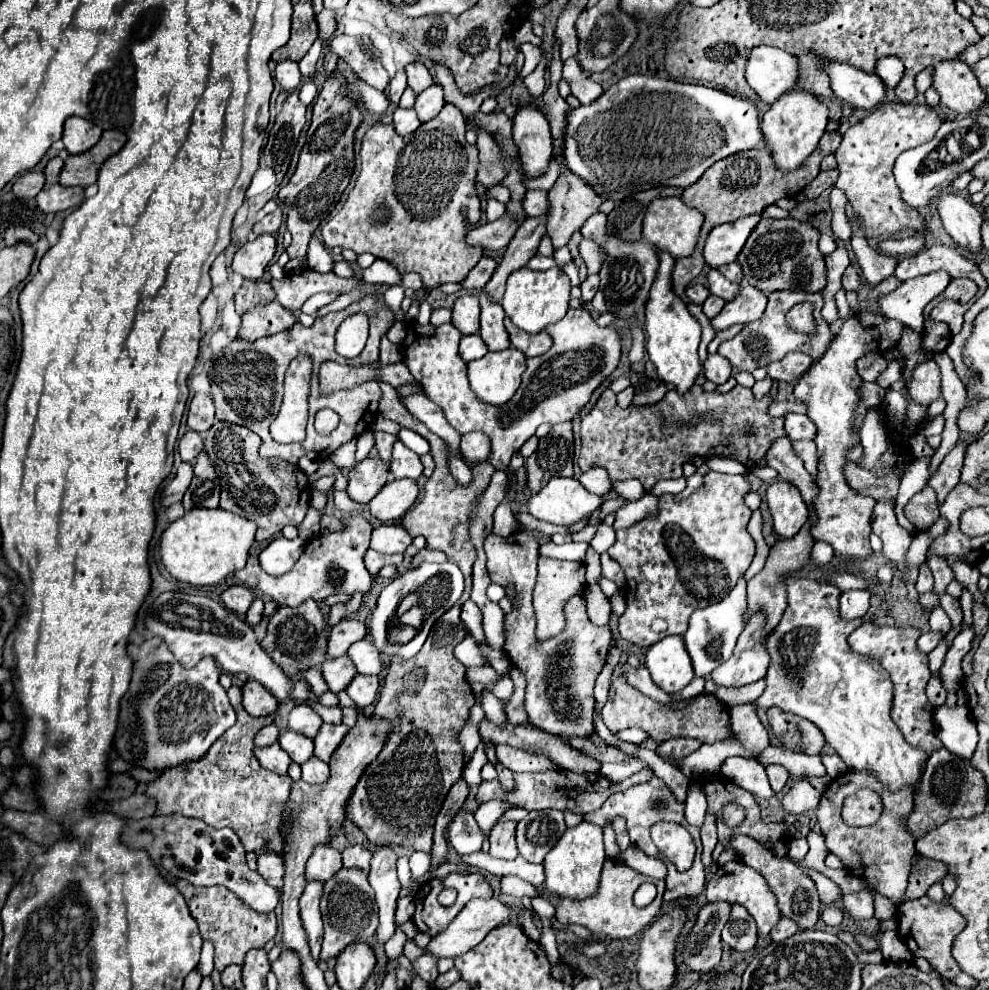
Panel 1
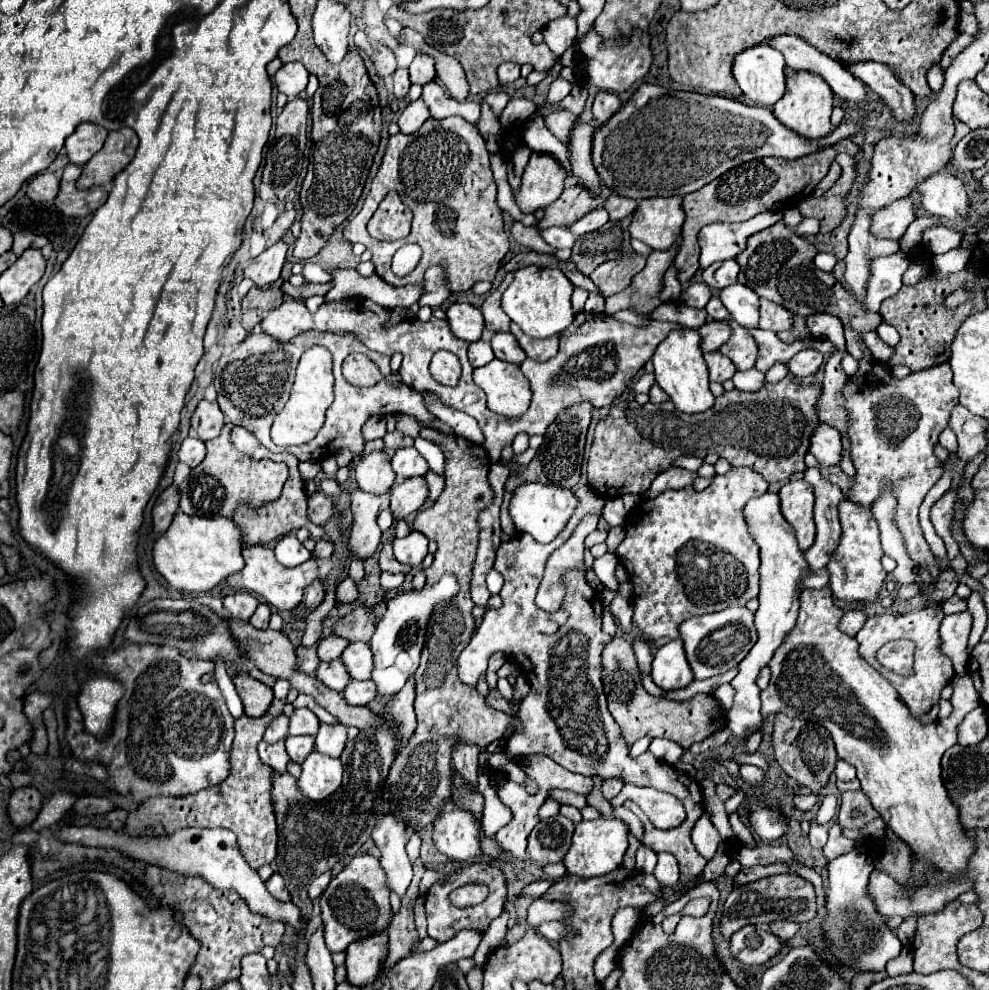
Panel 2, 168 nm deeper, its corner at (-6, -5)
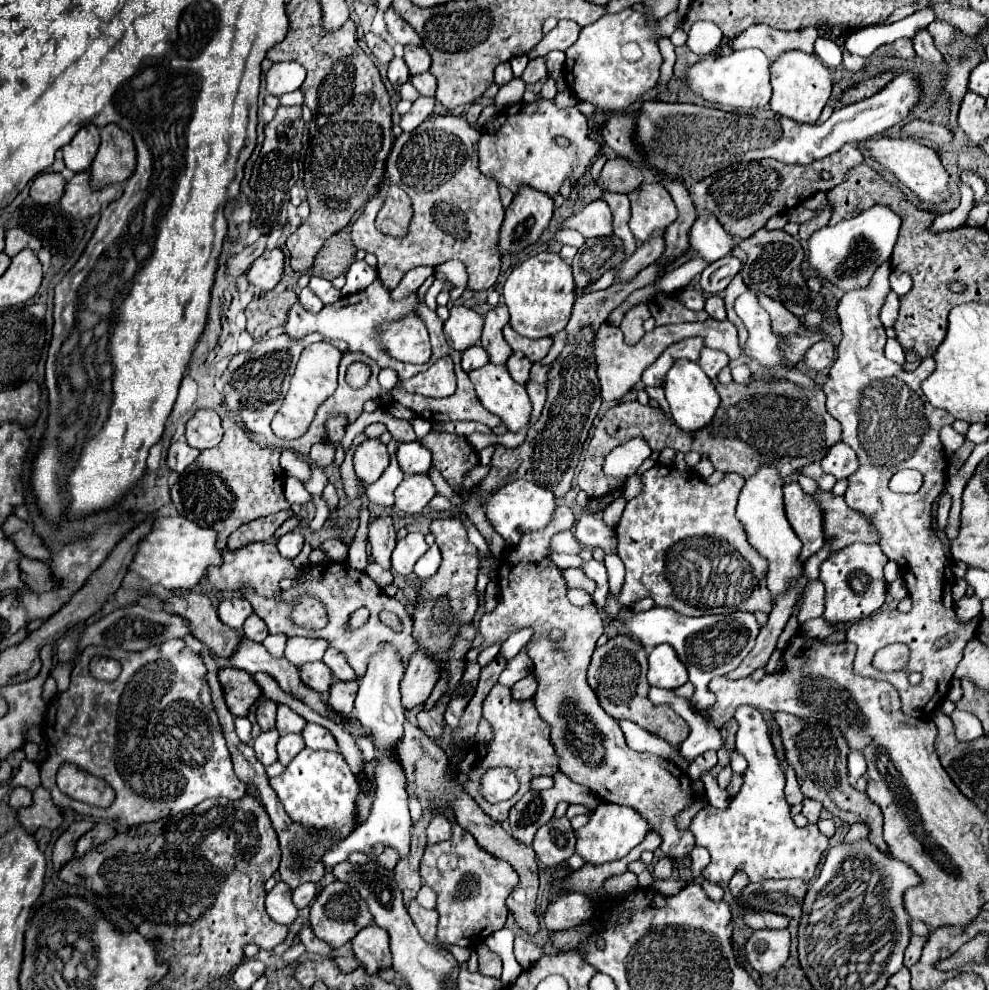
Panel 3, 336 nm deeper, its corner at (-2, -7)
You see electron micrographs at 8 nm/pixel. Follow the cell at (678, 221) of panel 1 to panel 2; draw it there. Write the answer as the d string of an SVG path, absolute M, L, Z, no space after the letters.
M679 196L645 198L639 202L629 232L653 250L669 250L681 236L685 212Z

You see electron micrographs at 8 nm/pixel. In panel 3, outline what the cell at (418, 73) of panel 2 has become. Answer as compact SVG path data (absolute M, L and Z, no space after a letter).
M405 46L405 64L411 76L423 74L431 66L431 58L423 46Z

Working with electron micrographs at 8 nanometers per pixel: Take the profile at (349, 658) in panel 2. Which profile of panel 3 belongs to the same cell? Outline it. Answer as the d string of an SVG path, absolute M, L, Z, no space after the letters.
M329 648L329 650L325 652L323 662L331 668L331 672L333 672L333 676L335 676L337 680L345 680L345 682L349 682L349 680L357 680L355 670L349 666L349 662L345 660L345 656L339 654L335 648Z

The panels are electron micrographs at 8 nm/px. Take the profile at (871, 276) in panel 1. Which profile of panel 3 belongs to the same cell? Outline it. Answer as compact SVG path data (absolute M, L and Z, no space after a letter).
M891 290L891 292L887 294L883 306L881 306L881 316L879 316L879 320L881 320L881 324L883 324L885 328L891 328L891 326L895 324L897 310L899 310L899 296Z

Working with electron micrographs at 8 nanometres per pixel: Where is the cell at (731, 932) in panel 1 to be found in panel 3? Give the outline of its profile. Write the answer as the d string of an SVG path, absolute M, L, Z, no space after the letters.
M789 930L753 932L745 942L745 956L757 972L777 972L789 958Z

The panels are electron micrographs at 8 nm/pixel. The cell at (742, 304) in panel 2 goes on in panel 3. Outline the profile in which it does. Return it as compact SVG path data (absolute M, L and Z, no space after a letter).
M747 290L735 300L733 308L749 332L743 352L751 358L749 368L753 380L763 378L759 374L759 366L785 366L785 360L779 354L779 336L773 336L769 314L759 306L757 296Z

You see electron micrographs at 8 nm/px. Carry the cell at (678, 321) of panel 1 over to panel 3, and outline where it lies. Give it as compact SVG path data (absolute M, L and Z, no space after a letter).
M675 360L665 376L663 390L665 390L665 398L669 402L673 420L685 432L697 430L697 428L703 428L705 424L709 424L719 406L719 394L715 392L715 386L711 384L711 380L707 378L707 374L701 370L701 366L697 362Z

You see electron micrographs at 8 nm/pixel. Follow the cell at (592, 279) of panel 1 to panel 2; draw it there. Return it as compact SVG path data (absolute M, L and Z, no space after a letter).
M633 252L629 256L621 256L617 260L597 266L589 278L595 282L595 286L601 290L601 294L607 298L611 294L625 290L631 284L631 278L643 270L645 262L647 262L645 256Z

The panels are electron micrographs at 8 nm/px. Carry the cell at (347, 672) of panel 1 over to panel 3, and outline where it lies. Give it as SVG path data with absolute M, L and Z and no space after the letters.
M309 662L301 666L301 680L319 694L329 694L333 684L333 674L327 664L323 662Z

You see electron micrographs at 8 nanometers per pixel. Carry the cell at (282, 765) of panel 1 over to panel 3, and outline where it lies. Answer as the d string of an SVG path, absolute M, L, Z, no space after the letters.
M269 730L269 732L261 732L261 736L257 736L257 740L253 742L255 754L261 760L263 766L269 766L273 762L277 762L277 740L279 740L279 732L277 730Z

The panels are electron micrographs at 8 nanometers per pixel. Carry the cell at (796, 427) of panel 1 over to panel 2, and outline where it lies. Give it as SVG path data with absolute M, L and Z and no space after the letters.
M829 424L819 426L815 430L813 438L811 438L811 454L817 458L817 462L821 466L835 466L835 464L839 464L841 456L843 456L841 434Z

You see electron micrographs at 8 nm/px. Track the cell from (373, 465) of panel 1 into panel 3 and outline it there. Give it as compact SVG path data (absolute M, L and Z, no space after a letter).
M369 438L365 440L357 450L355 450L355 474L359 478L359 482L363 482L365 486L373 484L383 470L389 466L389 454L385 444L381 444L377 438Z

